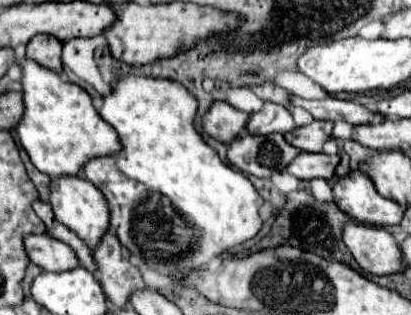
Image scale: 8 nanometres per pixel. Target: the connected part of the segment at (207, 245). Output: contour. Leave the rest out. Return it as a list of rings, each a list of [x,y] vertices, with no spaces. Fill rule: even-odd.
[[[121,75],[115,83],[113,83],[113,89],[109,95],[103,97],[103,103],[101,103],[101,109],[99,109],[99,115],[119,133],[119,143],[121,143],[121,149],[113,155],[105,155],[105,157],[97,157],[97,159],[91,159],[83,165],[81,169],[81,175],[91,181],[95,187],[99,187],[107,199],[107,205],[109,205],[109,211],[111,211],[111,229],[115,231],[117,239],[121,241],[123,247],[127,247],[133,255],[139,255],[139,257],[145,257],[145,263],[163,273],[163,275],[173,275],[177,273],[181,277],[181,271],[193,271],[197,267],[203,267],[207,265],[211,259],[213,259],[213,253],[219,255],[221,251],[229,249],[229,247],[235,247],[251,237],[257,235],[257,231],[261,229],[261,217],[259,217],[259,207],[261,207],[261,195],[257,193],[257,189],[253,187],[253,183],[247,179],[247,175],[243,175],[241,171],[233,171],[229,165],[225,165],[217,153],[201,139],[201,135],[197,133],[195,125],[193,125],[193,117],[195,117],[195,111],[197,111],[197,101],[195,97],[191,97],[187,93],[187,89],[171,79],[157,79],[157,77],[143,77],[143,75]]]

